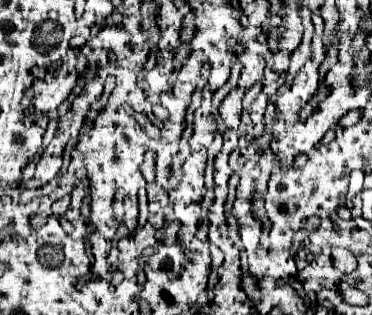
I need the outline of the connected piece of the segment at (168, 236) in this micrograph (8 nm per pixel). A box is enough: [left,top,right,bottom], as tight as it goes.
[156,221,181,245]

